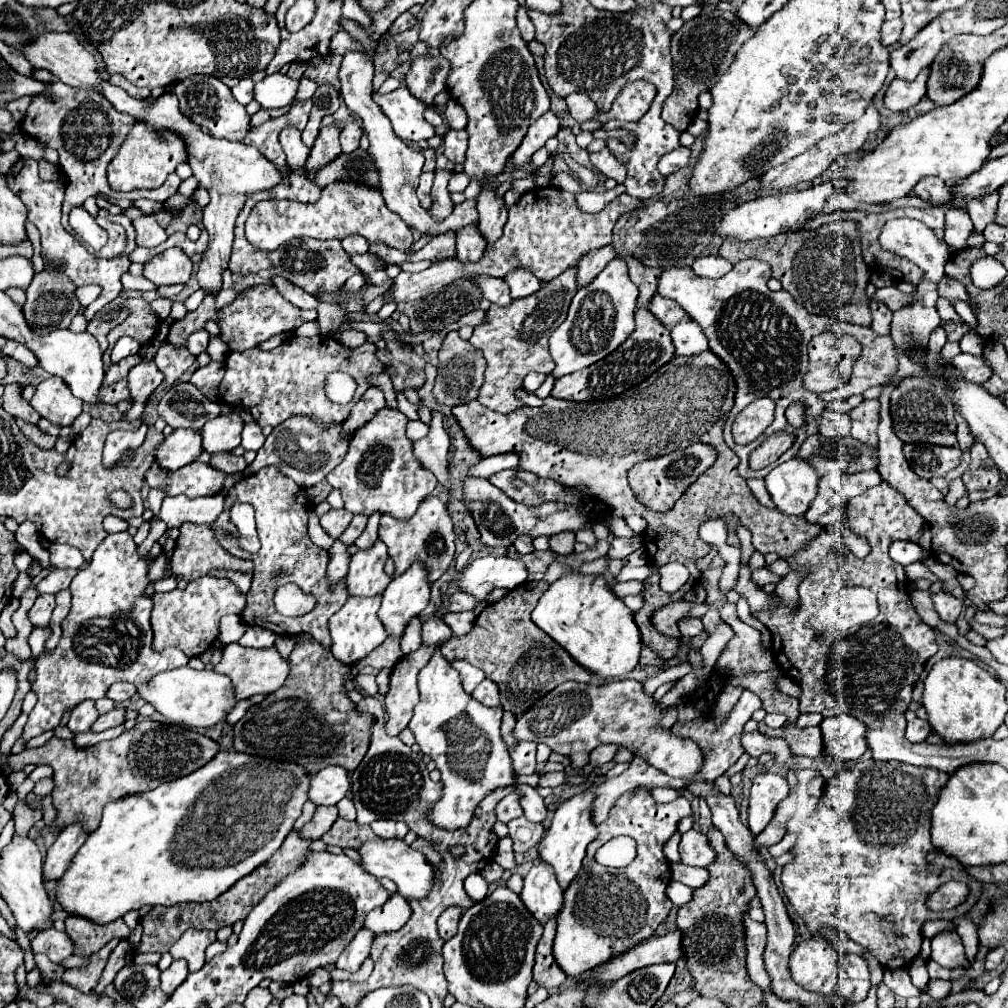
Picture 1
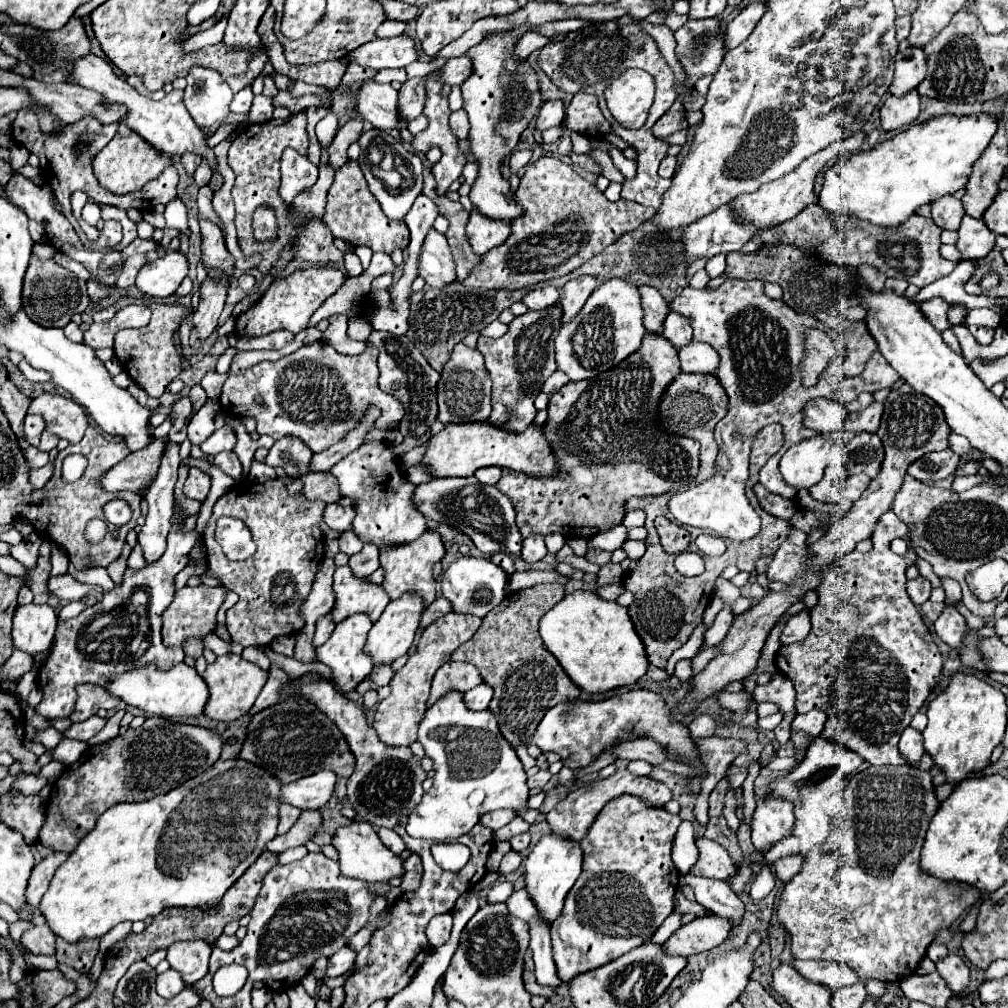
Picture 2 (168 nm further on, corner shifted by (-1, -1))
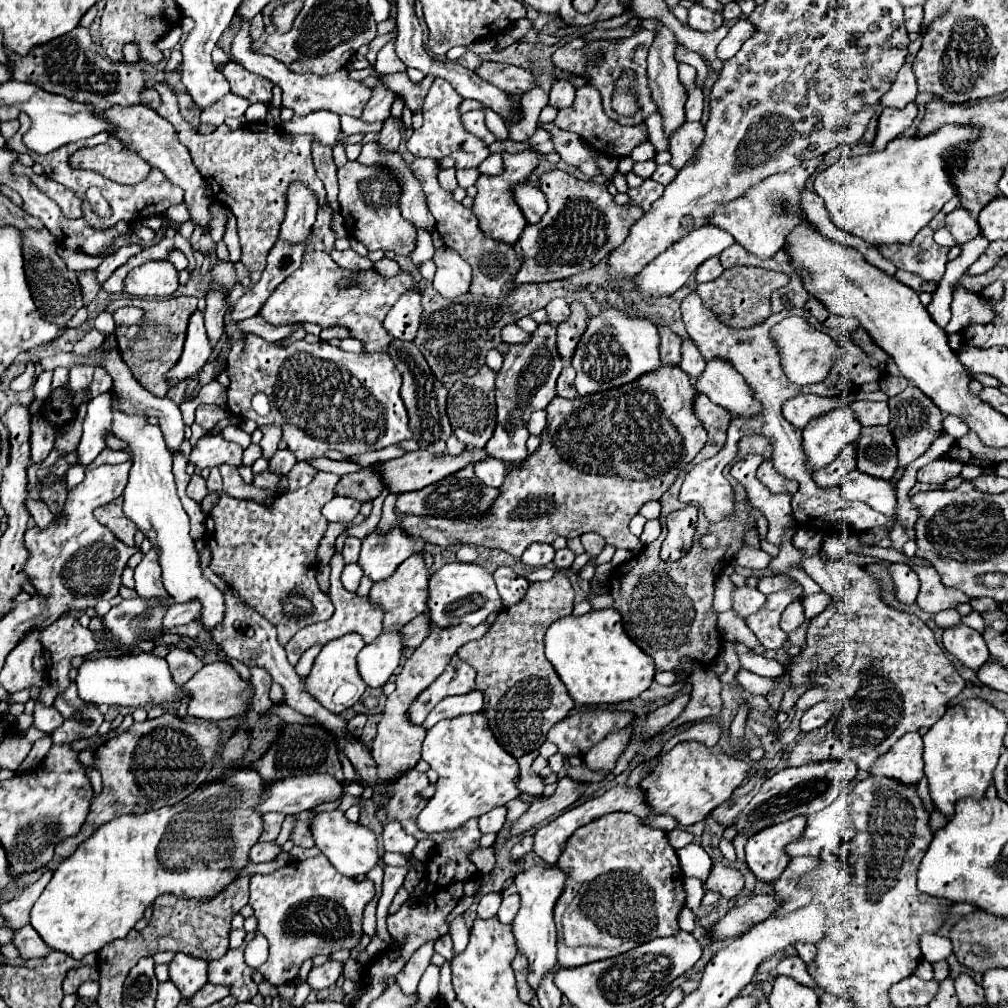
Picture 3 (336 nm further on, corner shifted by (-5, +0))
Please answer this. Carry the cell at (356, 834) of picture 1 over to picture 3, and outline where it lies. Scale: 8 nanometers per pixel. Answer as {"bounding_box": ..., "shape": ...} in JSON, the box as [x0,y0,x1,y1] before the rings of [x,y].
{"bounding_box":[290,811,314,849],"shape":[[[304,811],[304,813],[298,813],[294,815],[296,821],[294,821],[294,829],[292,829],[292,835],[290,835],[290,841],[298,847],[304,847],[304,849],[310,849],[314,845],[312,841],[312,833],[308,829],[308,821],[312,817],[310,811]]]}

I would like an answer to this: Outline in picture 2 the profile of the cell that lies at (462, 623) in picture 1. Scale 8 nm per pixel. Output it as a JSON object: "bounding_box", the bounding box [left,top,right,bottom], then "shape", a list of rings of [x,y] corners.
{"bounding_box":[374,612,482,746],"shape":[[[450,612],[444,618],[438,618],[436,622],[432,622],[424,630],[416,652],[408,658],[408,662],[390,680],[392,694],[386,700],[382,700],[376,708],[374,728],[382,742],[386,742],[390,746],[410,746],[416,740],[416,728],[418,728],[420,716],[424,716],[426,700],[430,696],[430,684],[432,684],[436,670],[444,662],[450,660],[450,654],[460,644],[464,644],[466,640],[470,640],[474,636],[474,632],[480,628],[480,624],[482,624],[482,618],[478,618],[478,616]]]}

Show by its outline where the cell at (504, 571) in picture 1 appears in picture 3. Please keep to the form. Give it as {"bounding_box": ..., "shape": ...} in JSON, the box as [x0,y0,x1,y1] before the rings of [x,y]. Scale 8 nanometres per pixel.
{"bounding_box":[426,563,502,627],"shape":[[[450,563],[444,565],[440,571],[430,575],[428,587],[428,607],[426,615],[430,619],[430,627],[454,627],[460,623],[478,625],[490,613],[500,613],[502,599],[498,595],[494,577],[482,565],[468,565],[468,563]]]}

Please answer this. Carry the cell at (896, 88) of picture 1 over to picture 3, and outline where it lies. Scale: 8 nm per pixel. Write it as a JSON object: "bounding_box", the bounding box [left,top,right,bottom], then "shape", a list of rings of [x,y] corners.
{"bounding_box":[814,103,976,247],"shape":[[[914,103],[904,109],[884,109],[872,141],[872,149],[880,153],[866,153],[858,157],[842,155],[814,179],[814,193],[824,199],[824,207],[834,225],[874,247],[894,243],[908,245],[916,233],[934,219],[946,201],[956,195],[948,181],[948,169],[942,155],[952,145],[972,141],[972,137],[976,137],[976,129],[956,125],[946,125],[922,139],[900,137],[912,125],[916,113],[918,109]]]}

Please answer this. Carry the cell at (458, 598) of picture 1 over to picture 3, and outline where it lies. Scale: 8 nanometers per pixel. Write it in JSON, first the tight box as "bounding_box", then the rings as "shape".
{"bounding_box":[402,615,430,649],"shape":[[[420,615],[416,617],[412,623],[404,625],[402,629],[402,645],[404,649],[416,649],[430,633],[430,625],[428,625],[428,617]]]}

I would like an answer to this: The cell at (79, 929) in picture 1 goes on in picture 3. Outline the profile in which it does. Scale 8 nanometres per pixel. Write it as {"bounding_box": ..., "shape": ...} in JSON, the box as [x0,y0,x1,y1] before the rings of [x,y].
{"bounding_box":[64,967,98,995],"shape":[[[80,967],[80,969],[72,969],[72,973],[68,973],[68,977],[64,979],[64,993],[72,995],[78,991],[78,987],[86,981],[98,981],[98,969],[94,967]]]}

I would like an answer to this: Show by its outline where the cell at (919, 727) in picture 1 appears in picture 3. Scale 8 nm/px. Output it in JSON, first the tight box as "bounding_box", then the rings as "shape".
{"bounding_box":[868,733,922,787],"shape":[[[906,733],[892,749],[878,757],[868,769],[872,777],[888,777],[900,785],[914,787],[922,779],[922,737],[918,733]]]}

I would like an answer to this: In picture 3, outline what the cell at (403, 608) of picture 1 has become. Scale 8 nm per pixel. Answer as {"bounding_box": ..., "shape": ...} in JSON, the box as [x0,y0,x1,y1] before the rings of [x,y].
{"bounding_box":[358,633,404,687],"shape":[[[382,633],[372,645],[366,645],[358,653],[358,673],[362,681],[370,687],[384,687],[394,669],[400,663],[404,647],[400,641],[400,633]]]}

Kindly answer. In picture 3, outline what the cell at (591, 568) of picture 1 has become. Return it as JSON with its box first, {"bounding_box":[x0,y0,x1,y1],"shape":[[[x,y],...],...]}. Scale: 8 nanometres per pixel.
{"bounding_box":[526,567,555,583],"shape":[[[542,567],[526,576],[529,583],[548,581],[554,576],[555,570]]]}

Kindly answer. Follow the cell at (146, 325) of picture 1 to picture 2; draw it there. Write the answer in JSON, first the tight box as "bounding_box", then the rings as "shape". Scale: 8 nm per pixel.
{"bounding_box":[114,304,186,398],"shape":[[[150,304],[152,318],[148,326],[144,328],[130,328],[120,330],[114,340],[114,354],[120,360],[122,368],[128,372],[128,376],[140,384],[148,396],[158,398],[166,390],[166,386],[180,374],[180,356],[174,350],[172,344],[172,332],[178,330],[180,318],[186,314],[180,306],[168,306],[168,304]]]}

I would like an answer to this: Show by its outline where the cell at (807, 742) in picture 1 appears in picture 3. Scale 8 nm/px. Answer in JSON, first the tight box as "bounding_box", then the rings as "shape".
{"bounding_box":[736,669,780,695],"shape":[[[738,669],[736,671],[736,681],[750,693],[756,693],[756,695],[770,695],[778,685],[780,681],[772,681],[772,679],[766,679],[766,677],[758,677],[746,669]]]}

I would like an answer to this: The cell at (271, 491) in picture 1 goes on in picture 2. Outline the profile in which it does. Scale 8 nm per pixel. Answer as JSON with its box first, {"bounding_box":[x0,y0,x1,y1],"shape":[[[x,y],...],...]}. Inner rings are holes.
{"bounding_box":[204,478,324,646],"shape":[[[278,478],[262,484],[244,480],[218,498],[212,518],[204,530],[204,544],[210,560],[210,576],[218,578],[222,586],[240,596],[240,600],[226,612],[228,632],[234,642],[242,646],[268,646],[274,638],[296,634],[304,628],[304,620],[298,616],[298,606],[310,594],[316,572],[324,558],[324,540],[318,526],[322,510],[324,504],[318,502],[308,504],[304,510],[302,500],[290,498]],[[220,516],[236,516],[246,522],[258,546],[254,556],[244,562],[230,562],[222,554],[222,548],[215,538],[216,520]]]}

